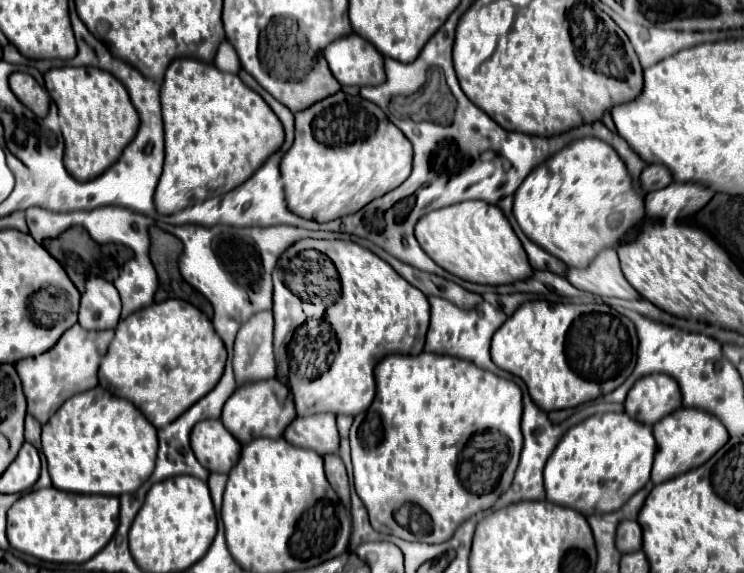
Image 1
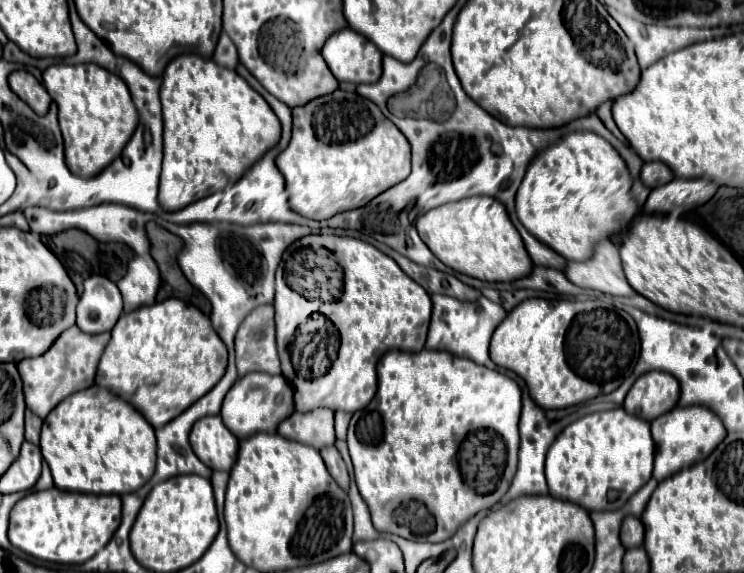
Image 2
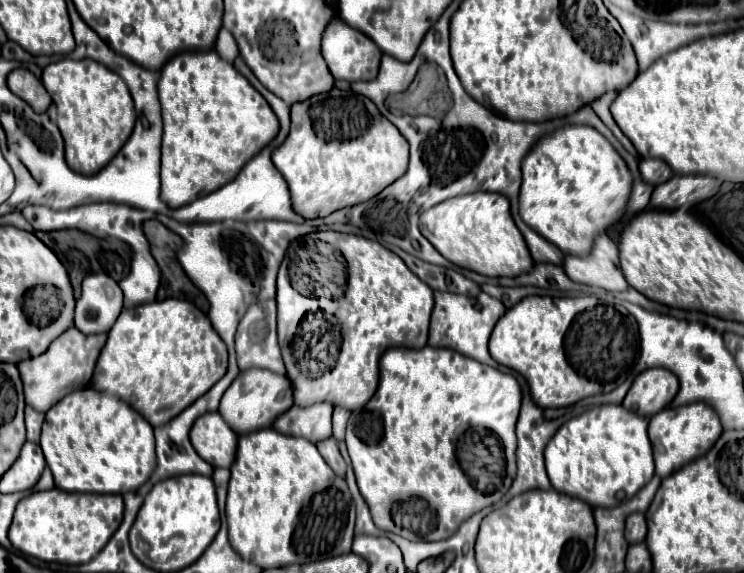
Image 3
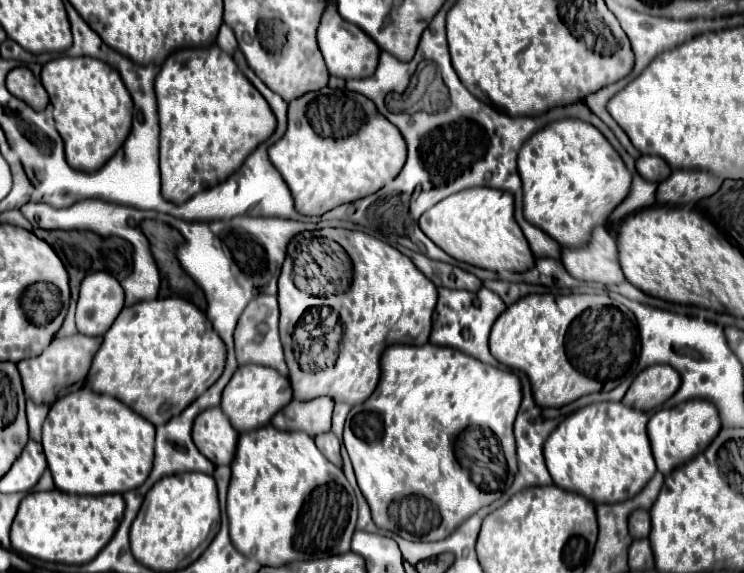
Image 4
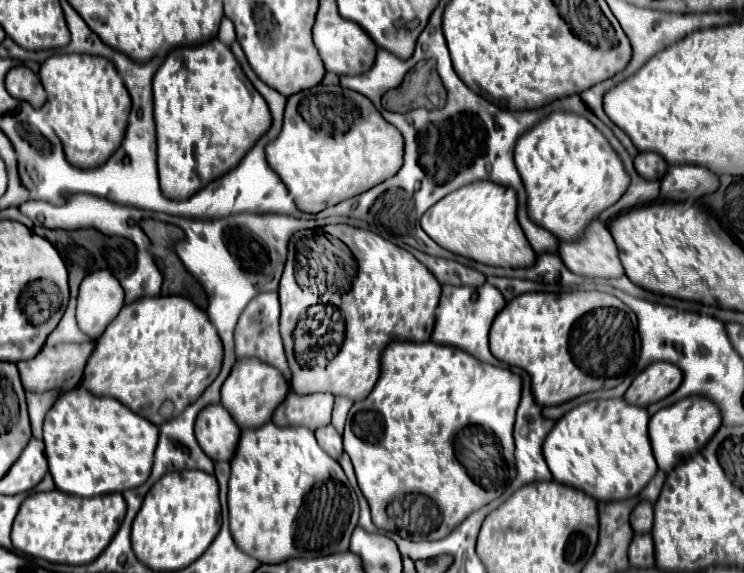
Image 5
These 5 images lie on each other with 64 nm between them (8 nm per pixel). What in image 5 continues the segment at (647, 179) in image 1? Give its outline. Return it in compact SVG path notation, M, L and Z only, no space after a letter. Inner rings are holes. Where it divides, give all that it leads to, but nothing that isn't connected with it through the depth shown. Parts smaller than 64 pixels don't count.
M640 152L634 158L634 168L646 180L660 180L668 168L668 162L656 152Z

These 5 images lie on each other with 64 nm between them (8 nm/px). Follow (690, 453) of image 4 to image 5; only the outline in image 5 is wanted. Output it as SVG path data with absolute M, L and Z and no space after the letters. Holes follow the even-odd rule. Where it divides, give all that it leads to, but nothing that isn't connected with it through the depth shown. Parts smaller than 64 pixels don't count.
M688 396L668 408L658 410L650 418L650 428L648 428L658 468L664 472L670 472L680 460L694 454L696 450L702 450L706 446L708 438L712 438L712 434L716 434L720 424L722 424L720 410L716 408L714 402L710 402L704 396Z

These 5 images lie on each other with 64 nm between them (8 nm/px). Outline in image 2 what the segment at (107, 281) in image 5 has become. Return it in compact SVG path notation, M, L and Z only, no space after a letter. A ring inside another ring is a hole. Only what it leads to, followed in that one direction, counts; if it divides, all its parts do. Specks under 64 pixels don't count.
M90 276L76 308L76 326L88 334L110 332L122 314L122 294L106 276Z

